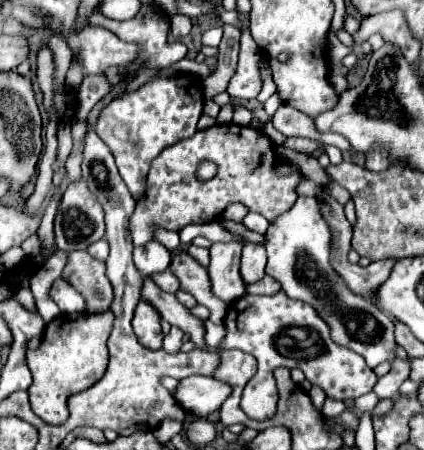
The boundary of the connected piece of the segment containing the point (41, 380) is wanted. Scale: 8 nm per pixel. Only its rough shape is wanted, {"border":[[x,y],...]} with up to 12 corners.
{"border":[[59,314],[27,350],[33,412],[67,420],[67,396],[107,370],[114,314]]}

